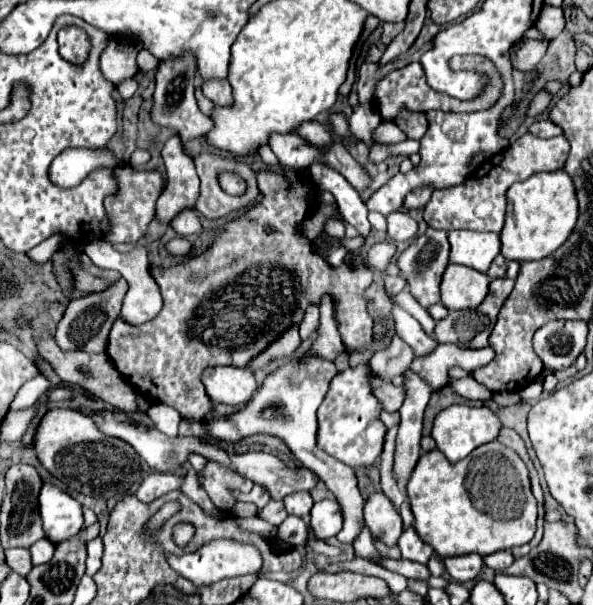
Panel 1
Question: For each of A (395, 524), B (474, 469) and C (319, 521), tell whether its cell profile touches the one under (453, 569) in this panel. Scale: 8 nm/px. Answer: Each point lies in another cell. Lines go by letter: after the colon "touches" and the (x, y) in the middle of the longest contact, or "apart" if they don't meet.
A: apart
B: touches (464, 555)
C: apart

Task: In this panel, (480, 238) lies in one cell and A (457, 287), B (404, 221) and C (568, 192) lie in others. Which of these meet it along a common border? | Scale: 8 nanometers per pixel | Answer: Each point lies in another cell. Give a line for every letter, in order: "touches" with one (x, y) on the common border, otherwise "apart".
A: touches (467, 267)
B: apart
C: touches (500, 243)

